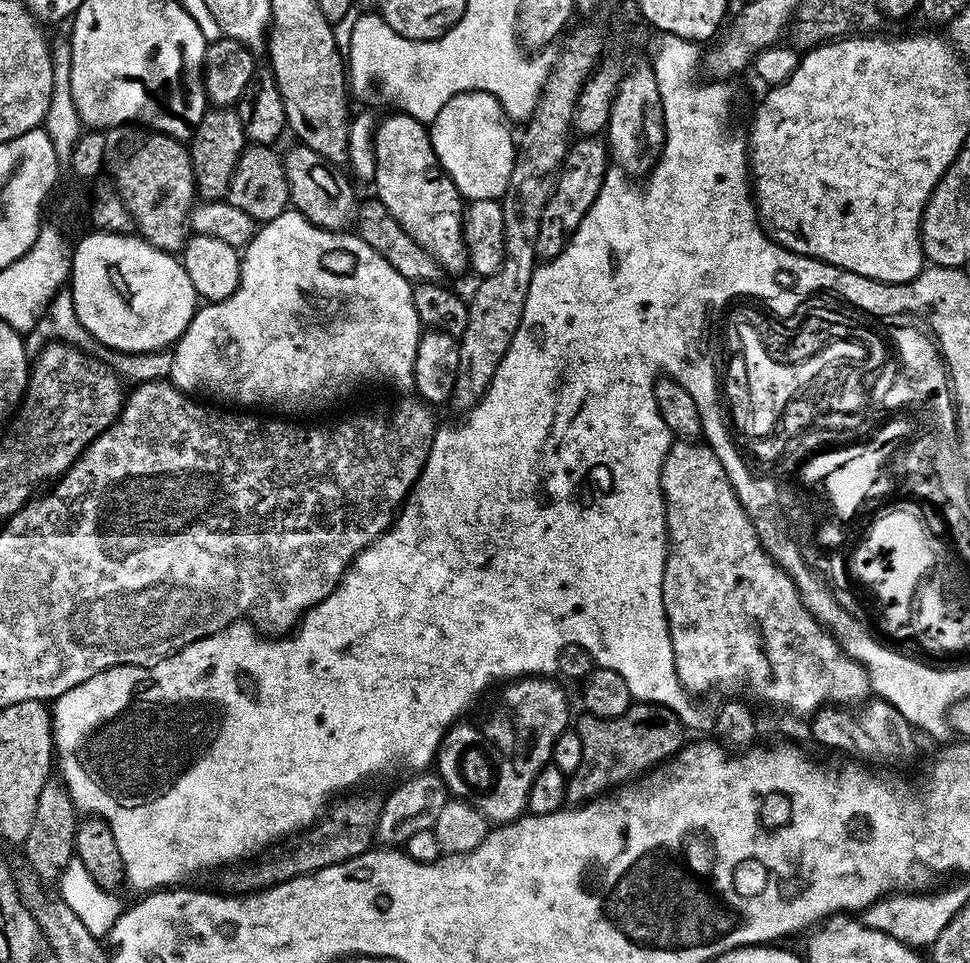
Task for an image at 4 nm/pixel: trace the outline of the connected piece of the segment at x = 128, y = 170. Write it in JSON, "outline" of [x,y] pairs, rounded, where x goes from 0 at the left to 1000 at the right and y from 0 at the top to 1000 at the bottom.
{"outline":[[[136,131],[114,134],[110,138],[110,143],[110,173],[120,192],[120,198],[128,208],[136,225],[140,227],[143,244],[160,258],[166,258],[167,261],[178,264],[185,263],[196,248],[198,217],[204,211],[202,173],[198,171],[197,157],[178,141],[170,141],[168,137],[160,135],[141,135]]]}

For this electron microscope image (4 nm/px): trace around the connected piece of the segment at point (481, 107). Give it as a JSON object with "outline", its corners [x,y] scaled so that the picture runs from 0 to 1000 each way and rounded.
{"outline":[[[477,96],[472,100],[466,100],[456,114],[443,126],[445,138],[445,151],[447,160],[452,160],[454,171],[464,181],[468,193],[472,193],[474,202],[479,209],[489,208],[515,208],[524,198],[524,190],[528,187],[528,178],[532,171],[534,157],[533,146],[528,145],[528,133],[520,111],[503,96]]]}

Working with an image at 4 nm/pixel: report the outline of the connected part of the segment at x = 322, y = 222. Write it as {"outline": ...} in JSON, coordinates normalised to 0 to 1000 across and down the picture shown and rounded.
{"outline":[[[306,148],[304,153],[292,163],[300,215],[329,237],[339,237],[342,241],[362,238],[369,228],[369,207],[363,200],[362,189],[351,180],[347,171],[334,165],[324,155],[311,148]]]}

